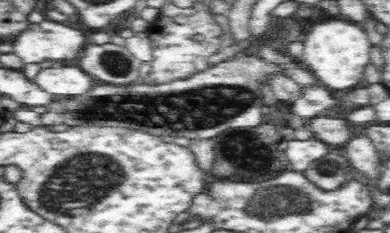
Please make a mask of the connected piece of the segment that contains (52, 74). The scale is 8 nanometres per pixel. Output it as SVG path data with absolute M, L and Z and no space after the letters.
M76 66L43 67L34 79L46 92L54 96L78 96L92 88L96 82Z

